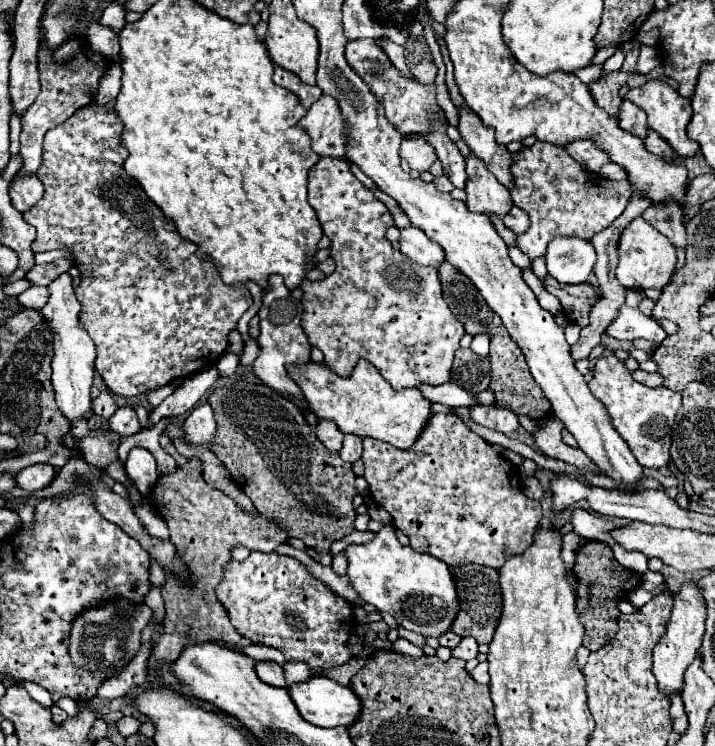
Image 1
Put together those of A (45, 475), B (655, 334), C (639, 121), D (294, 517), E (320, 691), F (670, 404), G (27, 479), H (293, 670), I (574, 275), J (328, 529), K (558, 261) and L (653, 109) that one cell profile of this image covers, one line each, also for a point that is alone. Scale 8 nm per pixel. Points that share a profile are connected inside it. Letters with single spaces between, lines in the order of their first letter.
A G
B
C
D J
E
F
H
I K
L

